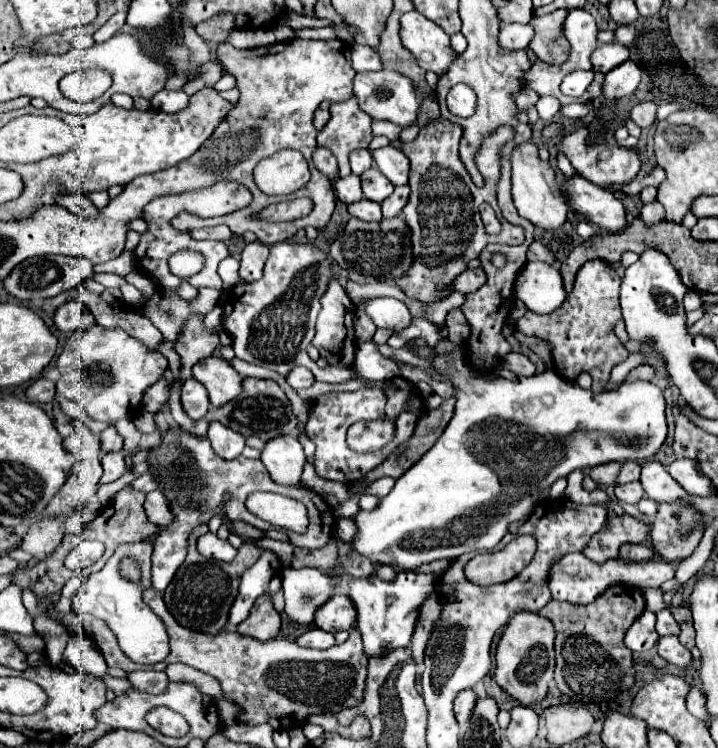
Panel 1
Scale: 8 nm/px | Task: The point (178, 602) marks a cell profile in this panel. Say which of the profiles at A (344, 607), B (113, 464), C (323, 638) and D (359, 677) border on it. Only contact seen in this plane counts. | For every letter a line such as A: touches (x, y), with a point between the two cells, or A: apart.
A: apart
B: apart
C: apart
D: touches (186, 627)

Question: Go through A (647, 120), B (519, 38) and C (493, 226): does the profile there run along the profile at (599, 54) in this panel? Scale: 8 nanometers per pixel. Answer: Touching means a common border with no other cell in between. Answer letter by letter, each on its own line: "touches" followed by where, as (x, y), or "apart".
A: apart
B: apart
C: apart

